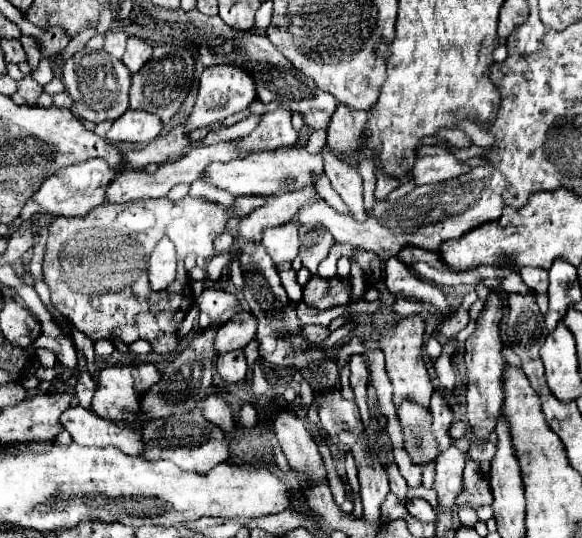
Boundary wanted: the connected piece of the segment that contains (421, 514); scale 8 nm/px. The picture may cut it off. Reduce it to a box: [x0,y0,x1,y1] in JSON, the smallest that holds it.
[408,499,436,522]

